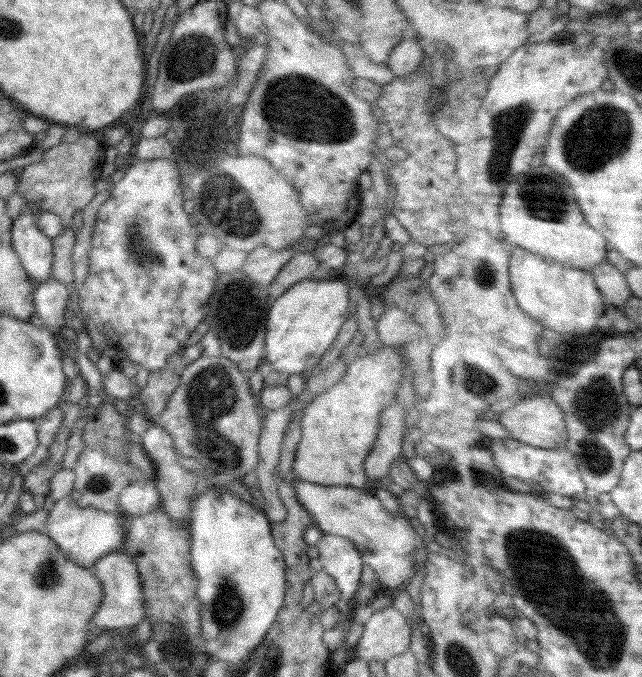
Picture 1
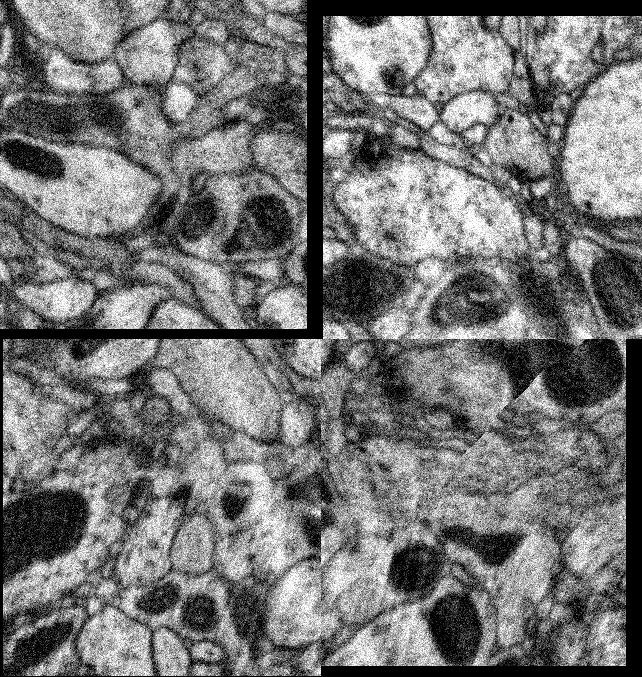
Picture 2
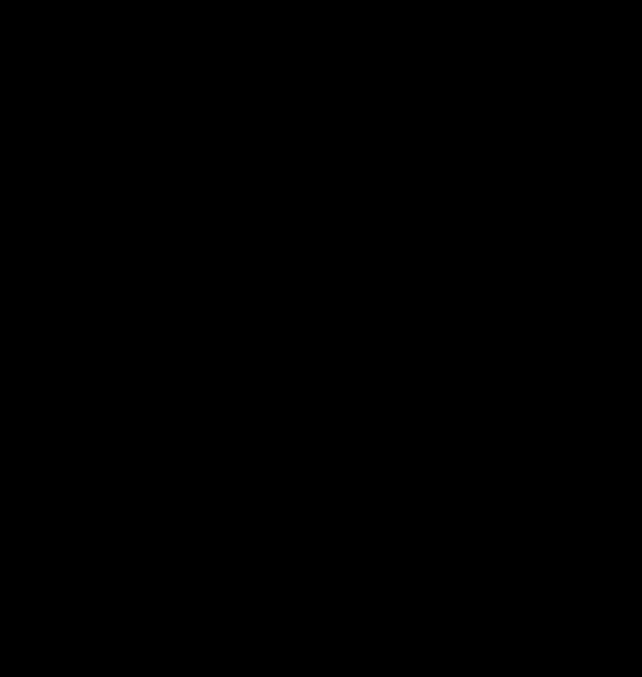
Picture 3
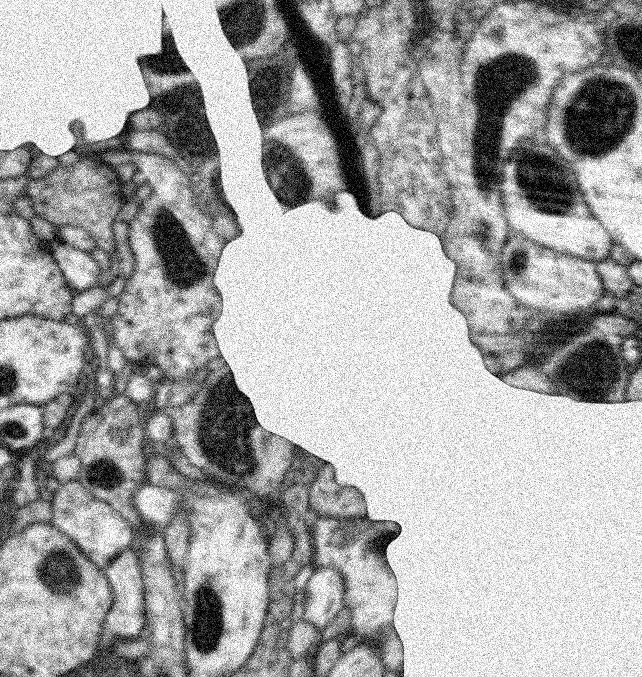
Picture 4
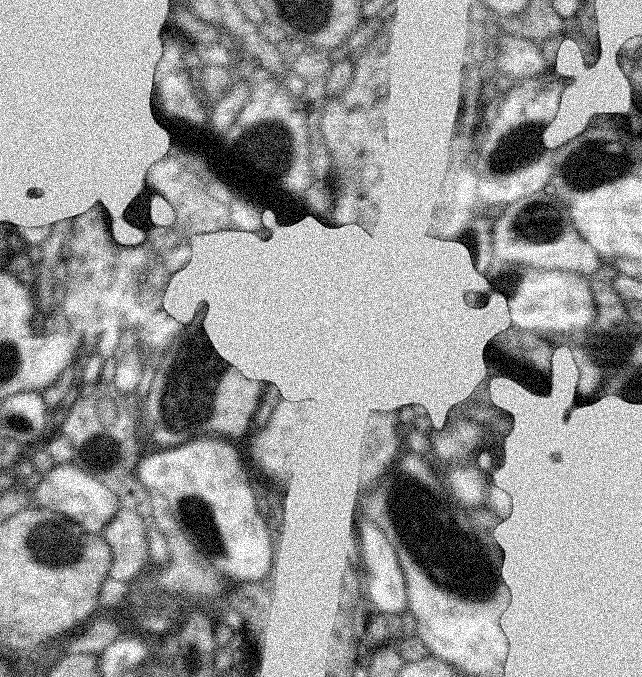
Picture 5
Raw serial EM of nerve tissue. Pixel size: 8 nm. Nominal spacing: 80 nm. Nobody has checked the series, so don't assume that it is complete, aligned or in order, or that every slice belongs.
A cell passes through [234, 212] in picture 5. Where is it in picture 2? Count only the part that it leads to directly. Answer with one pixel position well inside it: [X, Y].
[388, 330]

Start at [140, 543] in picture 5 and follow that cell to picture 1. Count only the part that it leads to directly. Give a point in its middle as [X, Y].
[123, 608]

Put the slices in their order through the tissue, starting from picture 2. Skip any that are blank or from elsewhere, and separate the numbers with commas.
2, 1, 4, 5

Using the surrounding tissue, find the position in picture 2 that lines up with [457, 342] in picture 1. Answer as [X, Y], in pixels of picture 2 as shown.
[269, 493]

